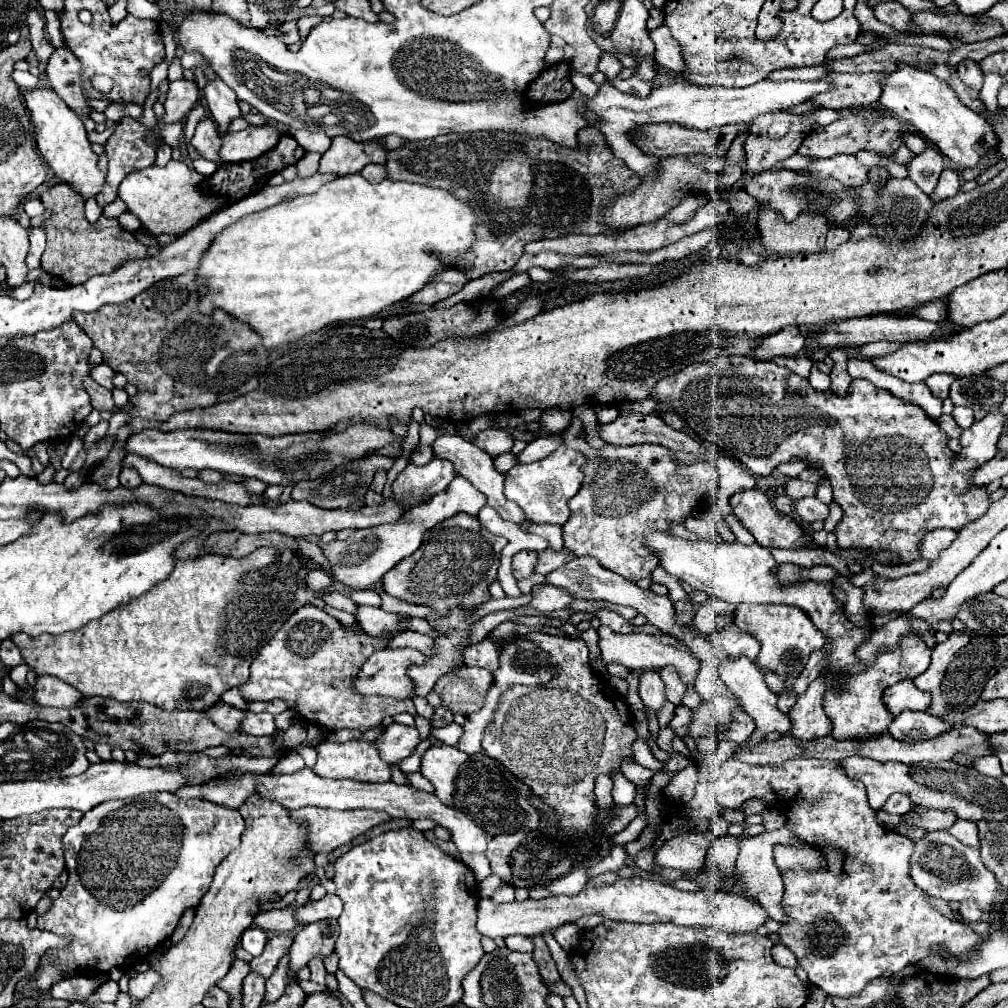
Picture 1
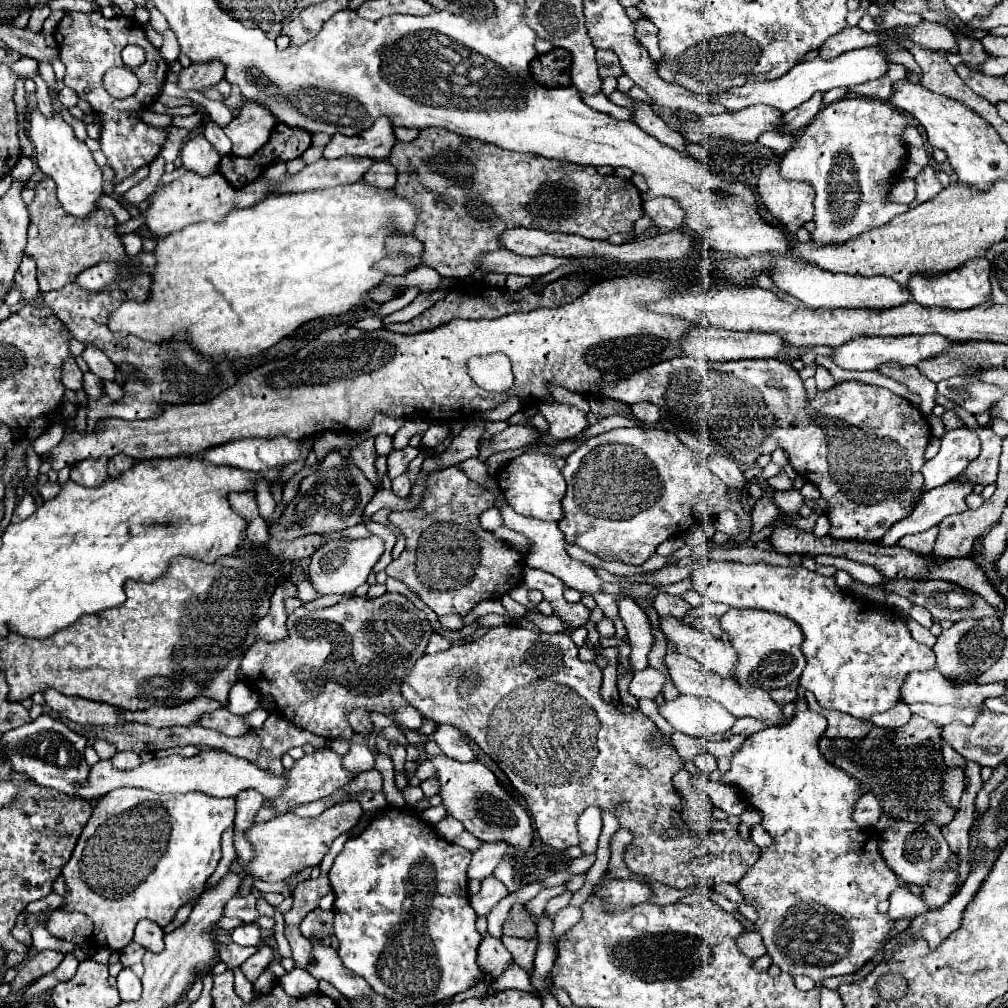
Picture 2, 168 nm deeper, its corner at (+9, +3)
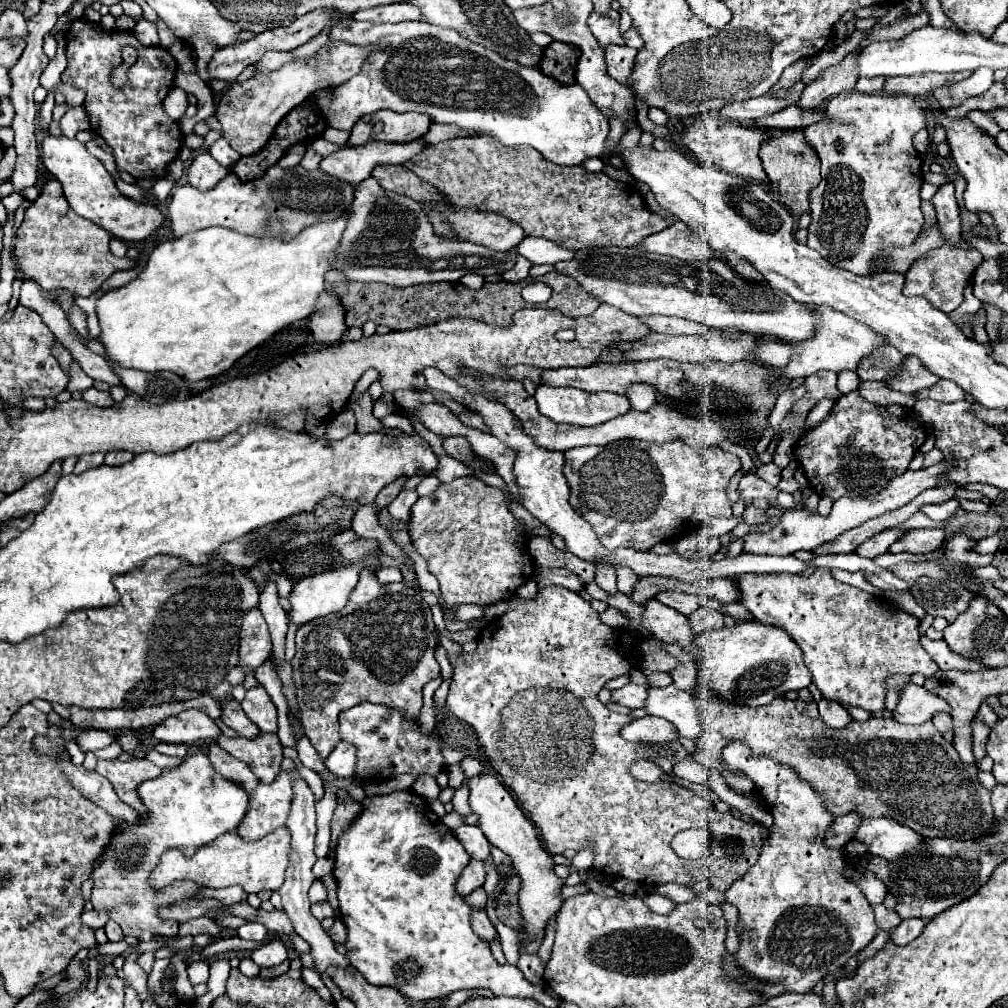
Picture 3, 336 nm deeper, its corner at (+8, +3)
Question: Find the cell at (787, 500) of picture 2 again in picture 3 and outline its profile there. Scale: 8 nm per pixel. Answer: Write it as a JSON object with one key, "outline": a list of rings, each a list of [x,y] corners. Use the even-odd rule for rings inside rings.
{"outline":[[[747,472],[743,478],[741,478],[741,482],[739,482],[739,496],[743,498],[743,500],[753,500],[753,498],[765,498],[765,500],[769,500],[771,504],[777,500],[777,496],[779,496],[779,488],[775,488],[775,486],[771,486],[771,484],[767,484],[767,482],[763,482],[763,480],[759,480],[759,476],[755,476],[755,472]]]}

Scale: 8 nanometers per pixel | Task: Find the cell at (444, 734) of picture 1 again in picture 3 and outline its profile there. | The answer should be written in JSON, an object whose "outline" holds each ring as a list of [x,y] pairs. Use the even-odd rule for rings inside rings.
{"outline":[[[363,570],[363,574],[359,576],[359,582],[343,610],[301,624],[297,628],[295,642],[297,652],[291,660],[291,666],[295,682],[293,686],[299,704],[299,720],[303,724],[307,738],[323,758],[327,758],[341,740],[337,720],[341,710],[357,706],[361,702],[371,702],[399,708],[405,712],[407,720],[417,722],[419,712],[423,708],[423,686],[439,676],[439,664],[433,656],[437,642],[429,604],[403,582],[381,586],[375,578],[375,572],[369,570]]]}

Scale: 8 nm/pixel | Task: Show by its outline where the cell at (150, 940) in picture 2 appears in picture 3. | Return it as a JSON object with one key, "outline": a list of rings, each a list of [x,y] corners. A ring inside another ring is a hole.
{"outline":[[[195,918],[185,924],[179,924],[179,934],[176,937],[183,938],[183,936],[197,936],[197,934],[209,934],[211,940],[219,940],[221,928],[217,922],[213,922],[209,918]]]}

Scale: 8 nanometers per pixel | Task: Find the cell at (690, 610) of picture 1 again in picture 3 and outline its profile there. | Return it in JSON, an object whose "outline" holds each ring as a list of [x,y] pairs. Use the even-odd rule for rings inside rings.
{"outline":[[[659,592],[655,596],[655,600],[659,600],[661,604],[665,606],[671,606],[675,608],[679,614],[683,616],[689,616],[693,610],[697,610],[699,602],[697,602],[697,596],[691,596],[691,594],[681,594],[681,592]]]}

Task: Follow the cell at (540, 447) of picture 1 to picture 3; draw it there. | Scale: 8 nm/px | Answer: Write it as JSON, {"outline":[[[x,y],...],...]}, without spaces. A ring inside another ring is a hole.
{"outline":[[[547,384],[537,386],[535,392],[535,402],[539,406],[539,412],[547,418],[551,418],[557,424],[573,424],[573,426],[597,426],[603,424],[611,418],[617,418],[619,414],[629,412],[629,404],[627,404],[627,396],[619,396],[619,394],[611,394],[611,392],[599,392],[599,394],[587,394],[583,390],[575,390],[575,388],[553,388]]]}

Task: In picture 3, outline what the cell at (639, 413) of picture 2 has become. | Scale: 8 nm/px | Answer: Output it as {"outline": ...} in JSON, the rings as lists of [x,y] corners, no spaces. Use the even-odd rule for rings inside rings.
{"outline":[[[631,386],[631,390],[627,390],[627,398],[631,402],[631,410],[639,412],[647,412],[657,402],[657,394],[649,386]]]}

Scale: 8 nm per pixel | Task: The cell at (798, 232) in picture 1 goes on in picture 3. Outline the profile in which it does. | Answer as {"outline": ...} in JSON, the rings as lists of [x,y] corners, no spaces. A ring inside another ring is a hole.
{"outline":[[[801,130],[777,132],[773,134],[759,150],[759,158],[763,162],[763,170],[769,178],[769,190],[777,192],[777,200],[781,200],[793,214],[801,216],[809,212],[809,194],[819,184],[819,158],[815,158],[815,150],[811,150],[803,142]]]}

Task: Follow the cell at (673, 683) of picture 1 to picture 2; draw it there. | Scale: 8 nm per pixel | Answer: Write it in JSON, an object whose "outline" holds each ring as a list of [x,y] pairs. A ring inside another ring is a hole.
{"outline":[[[648,666],[646,670],[640,670],[634,674],[632,682],[628,684],[628,692],[636,698],[656,698],[662,692],[664,686],[664,674],[658,672],[656,668]]]}

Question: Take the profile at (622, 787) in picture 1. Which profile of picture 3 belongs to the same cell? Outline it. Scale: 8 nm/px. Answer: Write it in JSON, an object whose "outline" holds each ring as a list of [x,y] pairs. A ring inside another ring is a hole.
{"outline":[[[556,917],[552,918],[552,920],[548,923],[546,927],[545,937],[542,940],[541,946],[539,948],[538,955],[542,959],[544,965],[547,963],[547,960],[549,960],[553,947],[555,937],[555,924]]]}

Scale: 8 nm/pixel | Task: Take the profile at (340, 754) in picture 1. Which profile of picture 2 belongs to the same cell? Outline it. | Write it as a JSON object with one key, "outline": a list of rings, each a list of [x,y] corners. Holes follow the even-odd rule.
{"outline":[[[322,748],[316,754],[306,754],[304,758],[296,760],[292,770],[286,772],[286,778],[288,778],[286,790],[282,790],[282,794],[278,798],[274,798],[274,802],[268,802],[276,810],[276,816],[292,812],[296,808],[296,804],[308,804],[308,802],[320,800],[324,796],[330,796],[336,788],[348,784],[354,778],[354,774],[344,770],[342,756],[338,756],[330,748]]]}

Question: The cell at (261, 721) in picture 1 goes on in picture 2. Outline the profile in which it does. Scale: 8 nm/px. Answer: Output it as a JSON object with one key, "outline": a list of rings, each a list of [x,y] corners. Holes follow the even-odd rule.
{"outline":[[[214,710],[210,714],[204,714],[204,718],[198,718],[198,724],[204,728],[212,728],[218,730],[226,736],[242,736],[248,732],[248,728],[244,726],[244,718],[236,716],[228,710]]]}

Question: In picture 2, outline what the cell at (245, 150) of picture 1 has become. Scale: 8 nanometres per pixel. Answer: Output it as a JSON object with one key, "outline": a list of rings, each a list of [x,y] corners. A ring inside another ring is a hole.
{"outline":[[[244,100],[244,104],[234,112],[232,122],[224,128],[226,136],[232,140],[232,154],[234,156],[252,156],[258,148],[262,148],[270,132],[278,120],[270,110],[262,104]]]}

